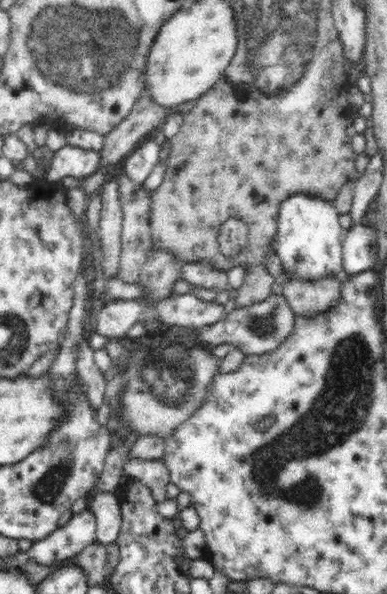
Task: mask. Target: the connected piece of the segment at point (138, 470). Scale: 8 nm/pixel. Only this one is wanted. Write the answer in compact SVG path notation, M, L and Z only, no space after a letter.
M127 457L123 472L134 478L140 478L157 503L165 501L165 489L170 484L170 477L164 458L144 460Z

